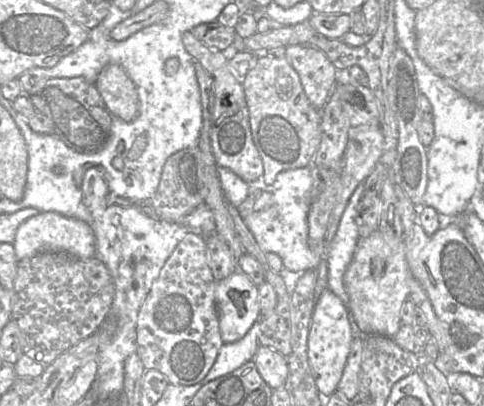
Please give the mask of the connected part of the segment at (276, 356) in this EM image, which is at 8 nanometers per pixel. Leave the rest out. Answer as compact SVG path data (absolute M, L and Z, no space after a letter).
M259 345L253 361L262 379L272 390L287 387L288 363L286 357L272 348Z

